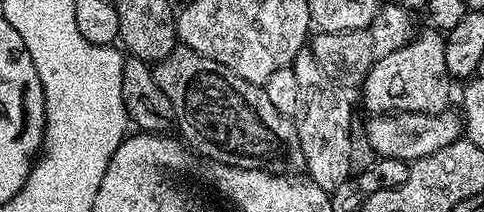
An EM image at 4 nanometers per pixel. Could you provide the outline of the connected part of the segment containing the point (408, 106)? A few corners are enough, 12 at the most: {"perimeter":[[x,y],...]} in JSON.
{"perimeter":[[427,29],[364,78],[372,113],[449,106],[444,35]]}

